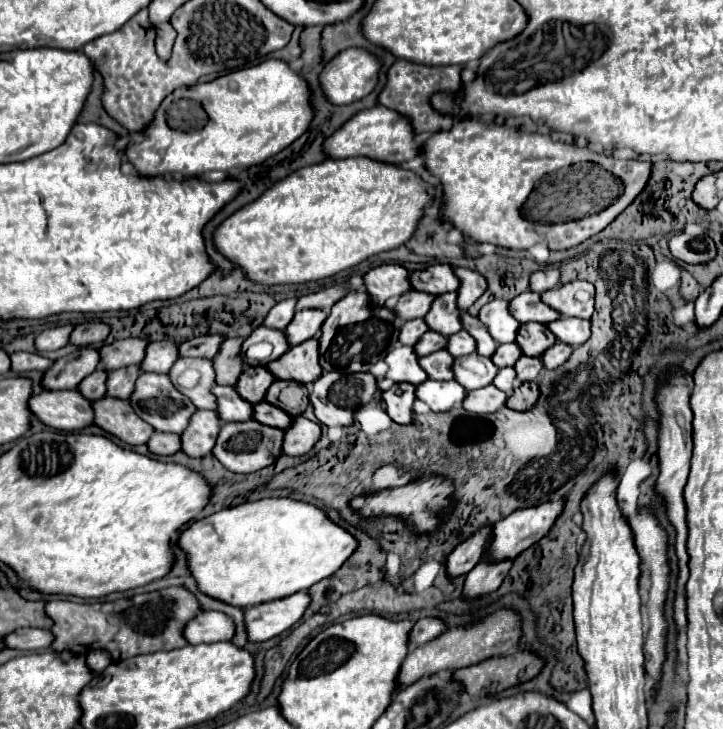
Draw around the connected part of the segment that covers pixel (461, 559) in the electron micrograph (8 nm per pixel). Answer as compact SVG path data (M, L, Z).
M482 528L482 532L476 532L470 540L458 544L448 556L448 574L452 578L468 574L484 558L486 544L490 544L490 528Z

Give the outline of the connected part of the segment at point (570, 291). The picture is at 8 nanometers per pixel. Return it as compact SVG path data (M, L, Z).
M574 280L574 282L562 284L554 290L544 292L542 302L562 312L564 316L588 318L590 314L576 314L576 312L594 312L594 284L586 280Z

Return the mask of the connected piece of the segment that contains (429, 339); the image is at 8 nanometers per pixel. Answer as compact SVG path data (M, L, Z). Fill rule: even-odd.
M430 330L430 332L426 332L426 336L422 336L422 340L414 346L414 350L416 350L418 356L428 356L428 354L432 354L432 352L438 352L438 350L446 348L446 340L448 340L446 336Z

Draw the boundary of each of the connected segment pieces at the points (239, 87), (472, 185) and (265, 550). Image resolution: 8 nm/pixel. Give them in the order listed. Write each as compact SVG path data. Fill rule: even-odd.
M268 58L256 66L236 70L230 74L224 74L212 82L196 84L196 100L204 104L204 110L208 114L208 122L204 126L196 126L194 122L184 120L160 120L160 110L156 114L154 124L146 130L148 140L142 144L130 144L126 146L124 154L134 164L138 174L142 176L164 176L166 172L182 172L186 178L190 176L202 176L210 170L222 170L228 172L234 166L256 166L268 160L270 156L282 152L286 146L290 146L294 140L298 140L308 126L314 120L314 106L312 106L312 90L308 88L308 82L300 76L300 72L294 72L288 62Z
M474 118L460 120L450 130L432 135L433 132L417 134L416 142L426 141L422 154L426 168L442 182L444 216L448 222L480 244L492 242L512 250L528 250L538 242L546 242L550 250L566 250L582 244L614 222L646 188L652 174L652 162L614 160L614 156L592 152L586 146L580 148L562 140L554 142L550 134L524 132L504 124L492 126Z
M262 498L196 520L180 536L198 588L234 606L254 606L308 590L332 576L358 548L358 540L314 504Z

